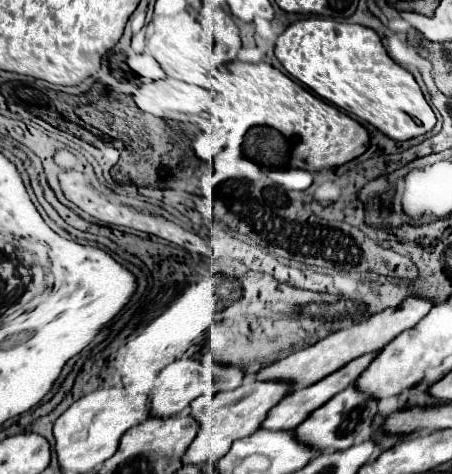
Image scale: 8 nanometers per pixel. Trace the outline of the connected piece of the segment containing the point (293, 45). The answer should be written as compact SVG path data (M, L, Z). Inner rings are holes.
M319 17L303 19L289 25L277 37L275 57L281 61L281 65L291 77L307 85L315 95L333 103L341 111L357 115L359 119L371 123L375 129L379 129L383 135L387 135L393 141L407 141L407 139L425 135L435 127L435 113L425 101L421 87L405 67L401 67L387 55L379 35L369 27L347 25L346 22L319 19Z

